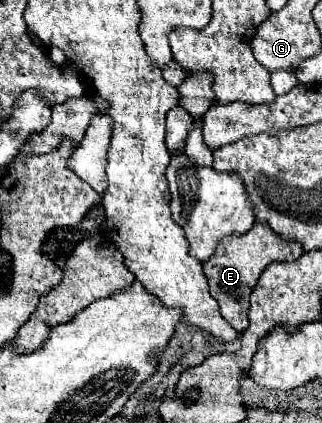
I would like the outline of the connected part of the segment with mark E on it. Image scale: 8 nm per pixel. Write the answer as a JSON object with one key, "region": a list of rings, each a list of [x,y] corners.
{"region":[[[256,223],[248,233],[242,237],[226,237],[218,243],[214,255],[202,263],[204,275],[210,285],[212,297],[218,301],[222,317],[236,329],[244,331],[248,323],[248,307],[250,307],[250,293],[262,275],[262,271],[274,261],[296,261],[302,255],[302,247],[296,241],[286,241],[276,235],[268,225]]]}

